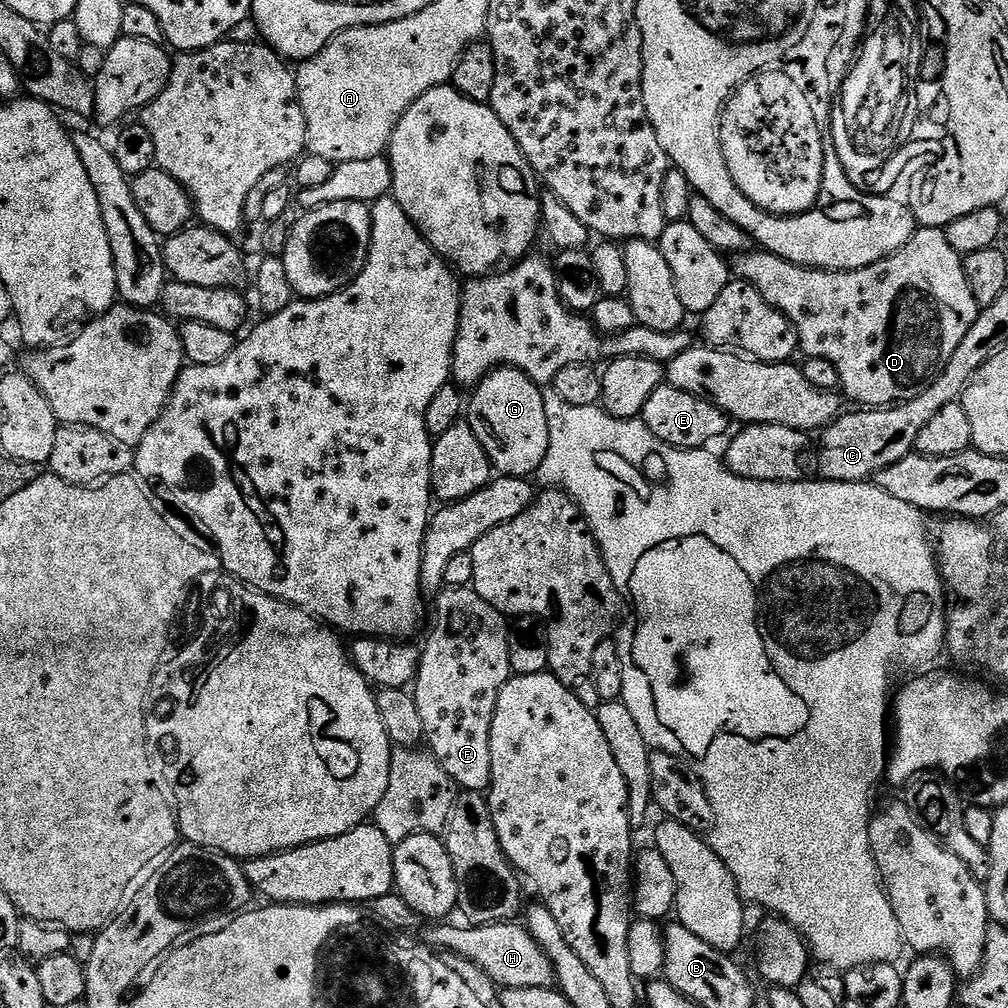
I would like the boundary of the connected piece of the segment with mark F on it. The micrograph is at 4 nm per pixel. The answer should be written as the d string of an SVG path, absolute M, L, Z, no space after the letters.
M471 586L445 587L435 600L432 629L428 632L428 641L420 648L420 669L414 681L414 697L424 731L423 743L430 755L440 763L442 770L446 770L457 789L484 792L492 783L490 730L494 722L494 710L502 686L513 675L506 650L506 624L494 606L490 606L490 602L481 598Z

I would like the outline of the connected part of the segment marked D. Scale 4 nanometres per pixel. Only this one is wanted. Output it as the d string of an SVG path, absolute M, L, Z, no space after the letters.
M917 227L916 231L912 233L912 237L894 255L888 256L885 260L874 262L865 268L850 270L849 272L826 272L819 268L803 268L778 258L773 252L763 250L733 255L730 260L730 272L735 279L745 280L747 284L754 286L754 290L758 290L758 294L762 294L762 298L767 304L782 313L792 323L792 328L796 332L799 351L804 352L805 357L826 358L826 362L830 362L830 366L834 366L834 370L838 372L838 378L840 379L839 391L845 397L848 395L856 403L853 405L867 406L872 410L885 406L895 406L905 400L914 398L918 394L922 394L922 390L926 390L926 386L933 384L940 371L946 366L946 362L950 362L954 350L958 350L958 342L962 342L962 338L966 338L966 330L970 330L970 326L974 326L981 310L981 305L976 303L974 294L970 294L970 282L966 282L963 259L956 253L954 246L950 246L950 242L946 242L946 234L943 228Z

